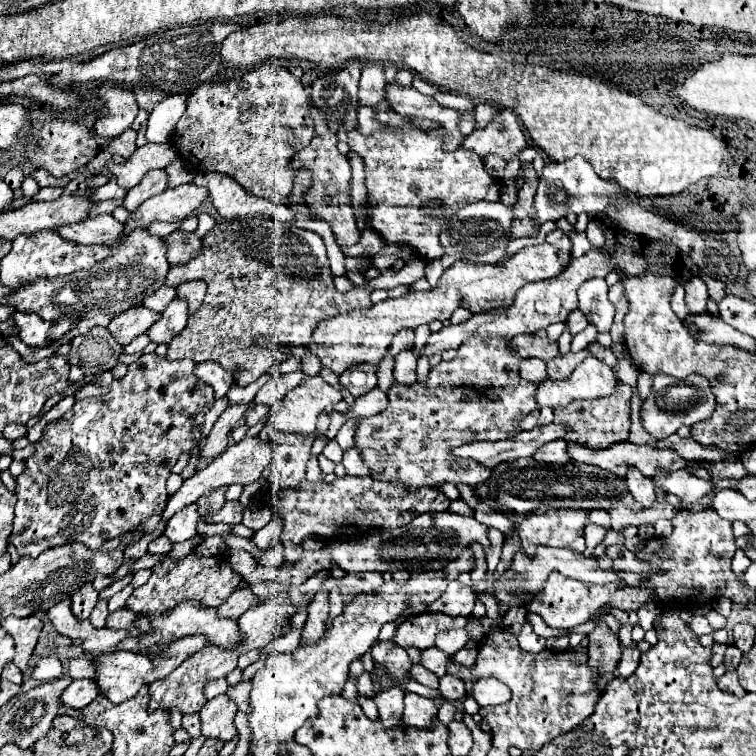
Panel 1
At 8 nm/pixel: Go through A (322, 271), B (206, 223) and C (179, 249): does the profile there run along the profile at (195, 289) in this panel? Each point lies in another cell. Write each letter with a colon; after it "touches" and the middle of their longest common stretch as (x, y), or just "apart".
A: touches (205, 292)
B: apart
C: apart

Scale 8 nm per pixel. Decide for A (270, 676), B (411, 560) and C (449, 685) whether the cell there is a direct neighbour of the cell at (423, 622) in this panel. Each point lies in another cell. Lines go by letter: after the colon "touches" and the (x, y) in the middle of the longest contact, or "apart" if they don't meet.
A: touches (417, 615)
B: apart
C: apart

